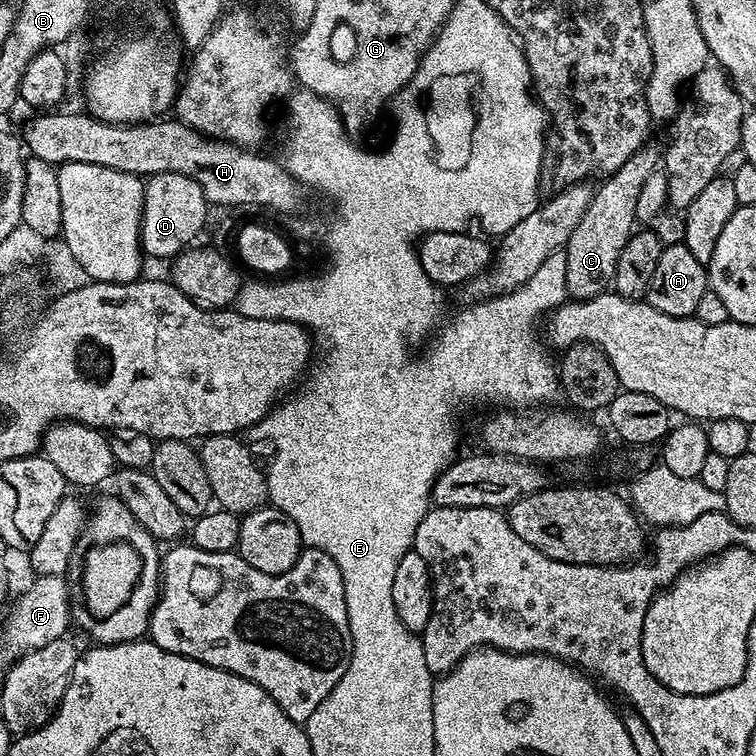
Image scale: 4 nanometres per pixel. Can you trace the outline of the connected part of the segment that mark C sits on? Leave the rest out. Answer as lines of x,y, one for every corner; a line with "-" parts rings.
649,142
633,156
626,158
626,162
622,162
616,172
599,181
600,189
597,187
593,191
590,206
586,206
586,214
582,214
578,226
574,226
574,234
570,234
562,249
564,284
572,300
589,300
612,288
614,270
618,270
618,258
622,258
622,250
638,224
638,193
642,186
646,186
646,178
650,178
650,174
654,174
661,164
661,146

